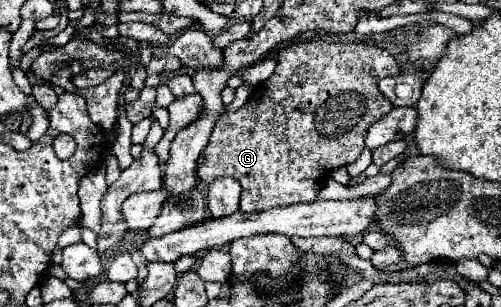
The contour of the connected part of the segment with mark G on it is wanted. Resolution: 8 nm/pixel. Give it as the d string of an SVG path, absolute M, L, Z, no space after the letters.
M306 39L282 47L274 75L262 85L256 85L252 97L238 111L224 113L216 123L210 143L202 151L204 161L198 167L200 179L210 185L216 177L234 177L242 185L242 213L316 201L326 177L336 167L356 161L364 149L366 129L392 109L392 103L380 93L378 81L396 76L400 70L398 61L386 49L366 43Z

